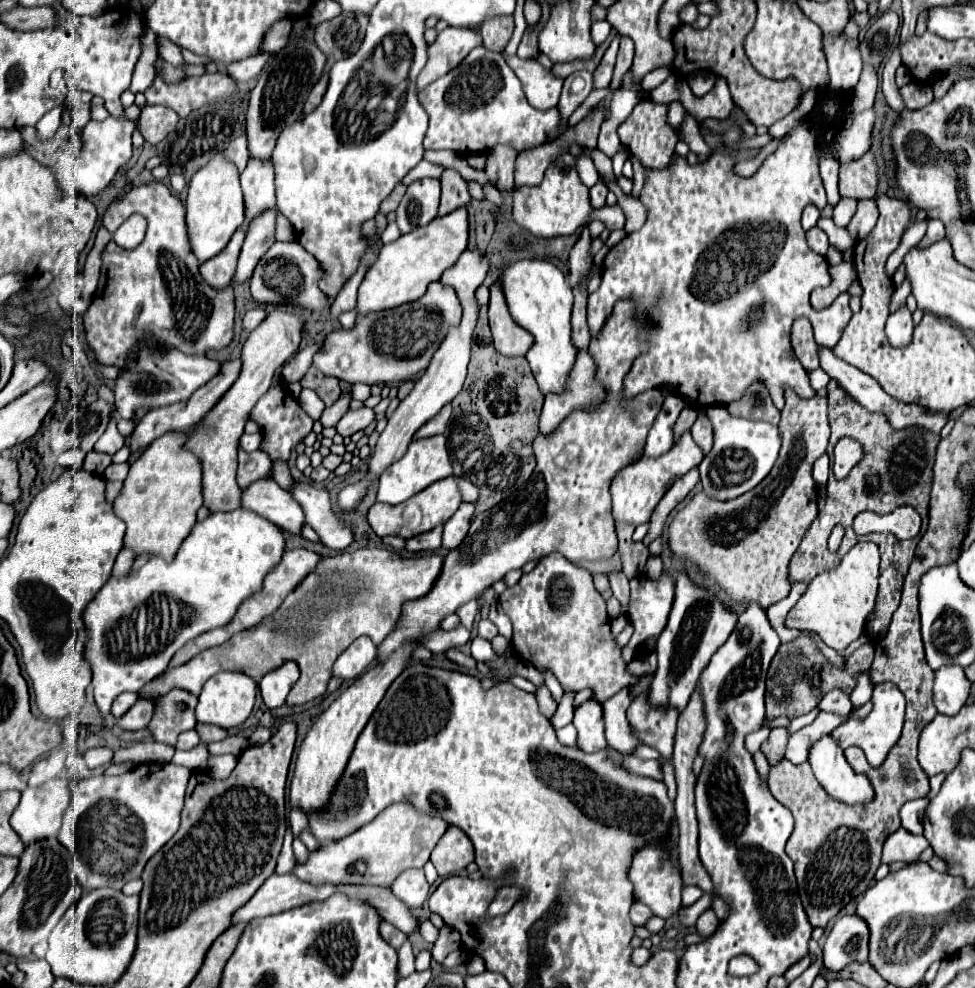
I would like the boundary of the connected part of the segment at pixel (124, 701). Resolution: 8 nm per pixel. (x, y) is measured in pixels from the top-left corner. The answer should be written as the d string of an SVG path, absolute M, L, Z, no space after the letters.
M124 693L124 695L120 695L118 699L116 699L116 703L112 705L112 715L114 715L114 719L120 719L134 703L138 701L138 697L136 695L132 695L132 693Z

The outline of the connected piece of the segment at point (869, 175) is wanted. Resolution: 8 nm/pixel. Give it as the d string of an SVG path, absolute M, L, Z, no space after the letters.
M868 151L860 159L854 159L850 163L840 163L838 189L840 197L852 197L856 201L876 197L878 163L874 151Z

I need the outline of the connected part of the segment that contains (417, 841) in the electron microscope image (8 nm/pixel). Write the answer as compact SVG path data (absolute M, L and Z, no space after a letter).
M394 803L384 809L372 823L360 827L358 831L336 843L328 843L326 847L310 853L308 863L296 865L294 875L308 883L358 883L390 887L402 871L424 867L424 863L430 859L432 849L448 827L450 823L440 817L420 813L408 803Z

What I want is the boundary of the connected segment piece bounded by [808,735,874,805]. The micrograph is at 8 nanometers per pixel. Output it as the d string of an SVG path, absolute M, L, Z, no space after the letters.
M828 735L818 739L808 751L808 763L818 779L818 783L828 791L828 795L848 803L866 803L872 799L874 791L866 775L852 771L848 761L842 755L840 745Z

